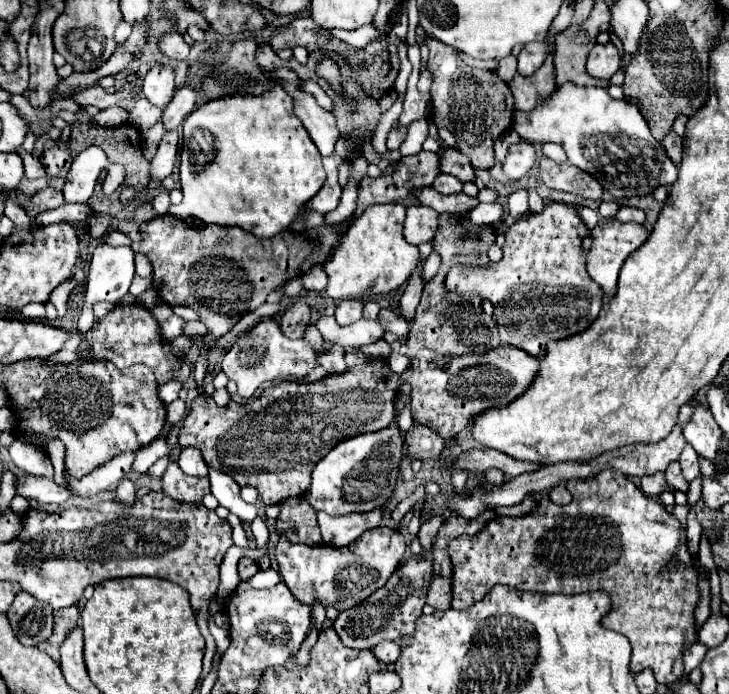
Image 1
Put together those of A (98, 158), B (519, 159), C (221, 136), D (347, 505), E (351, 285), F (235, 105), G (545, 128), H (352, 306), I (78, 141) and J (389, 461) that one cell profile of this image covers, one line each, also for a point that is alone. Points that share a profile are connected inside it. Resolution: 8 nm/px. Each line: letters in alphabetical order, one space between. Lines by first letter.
A
B
C F
D J
E
G
H
I

